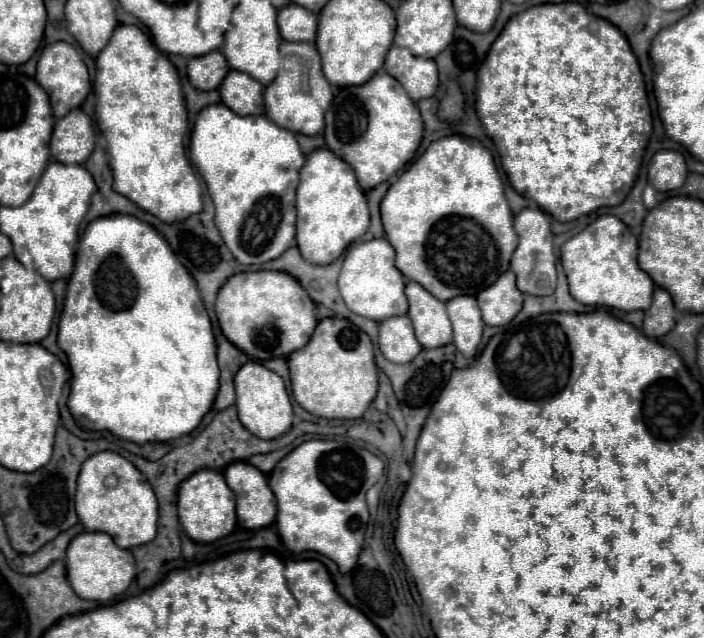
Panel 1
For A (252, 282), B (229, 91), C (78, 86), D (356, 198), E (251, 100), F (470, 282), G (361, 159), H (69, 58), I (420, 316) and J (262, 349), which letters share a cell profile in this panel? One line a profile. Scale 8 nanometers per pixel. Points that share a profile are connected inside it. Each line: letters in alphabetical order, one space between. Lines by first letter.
A J
B E
C H
D
F
G
I

